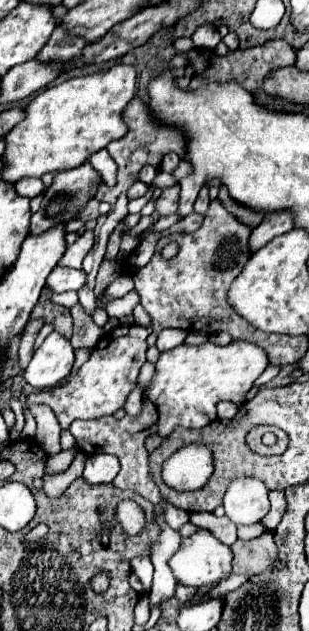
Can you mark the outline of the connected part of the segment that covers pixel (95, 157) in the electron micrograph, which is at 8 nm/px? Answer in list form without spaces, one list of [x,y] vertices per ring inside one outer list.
[[[106,148],[92,154],[88,161],[98,172],[100,172],[104,184],[108,187],[116,185],[117,165]]]

